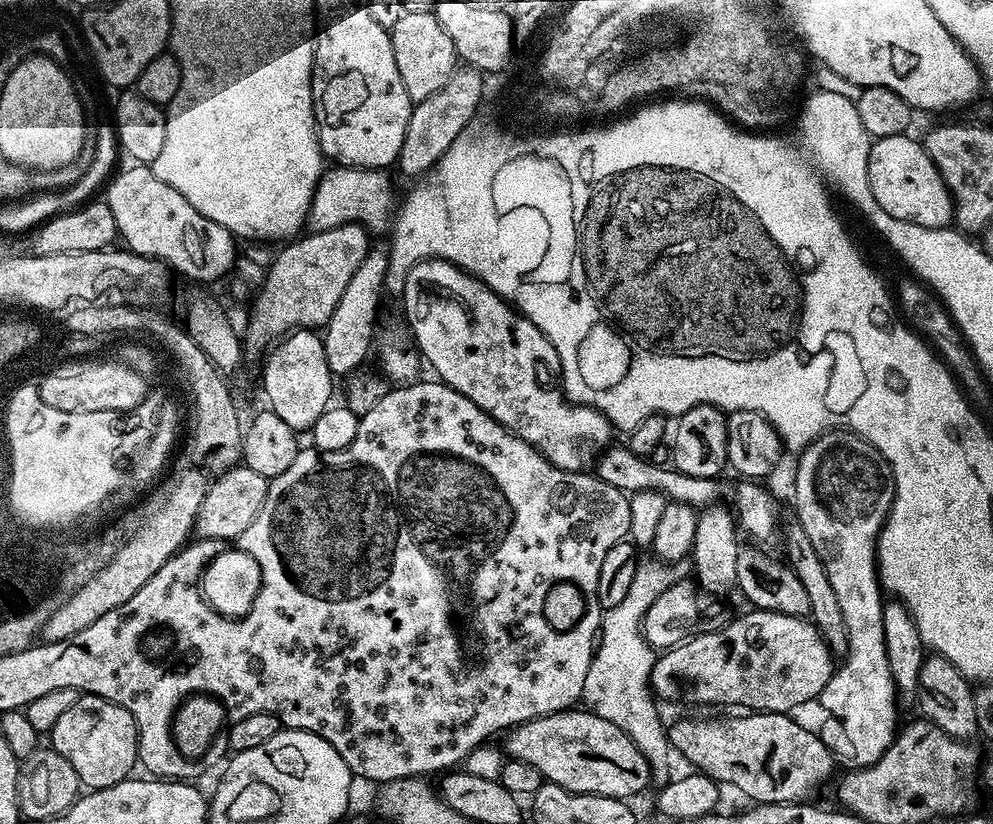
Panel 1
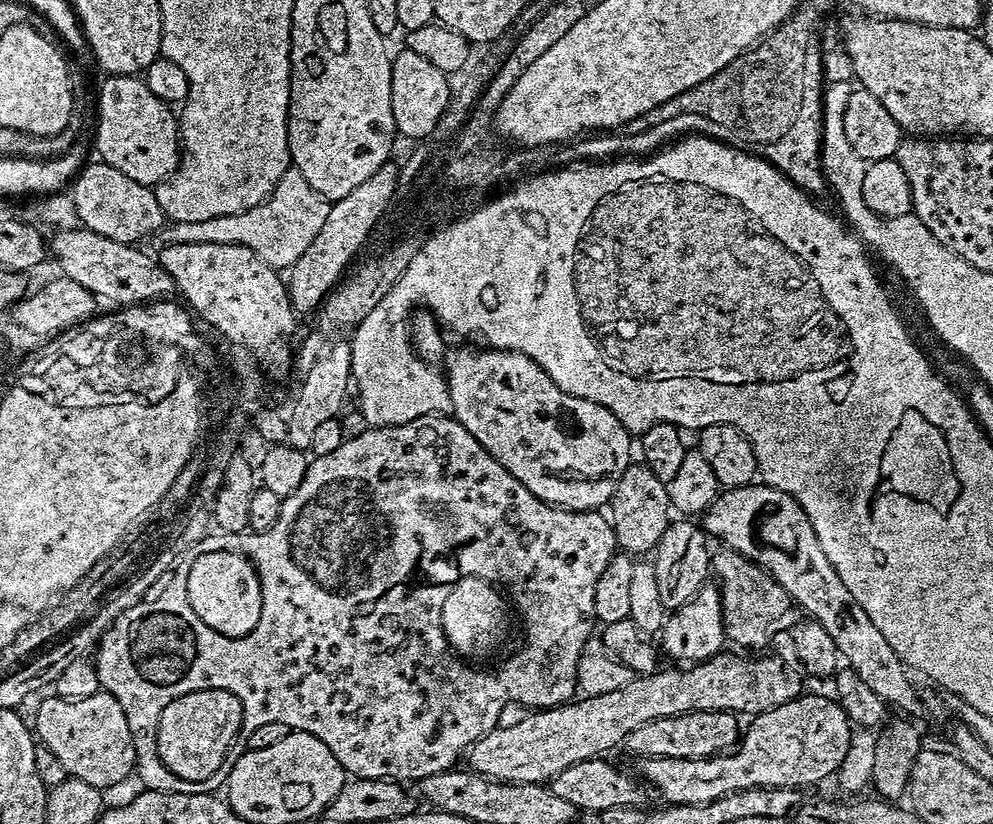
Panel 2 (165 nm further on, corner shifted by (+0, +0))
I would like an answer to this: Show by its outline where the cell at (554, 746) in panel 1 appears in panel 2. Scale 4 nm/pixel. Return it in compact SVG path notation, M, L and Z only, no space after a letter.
M801 694L790 702L779 704L776 708L763 709L759 714L751 717L752 725L750 725L745 732L743 729L742 735L739 737L735 747L731 750L725 750L717 755L703 756L702 758L658 758L657 756L650 756L641 759L639 761L641 772L639 772L639 775L643 777L653 789L656 787L657 790L665 796L663 799L669 804L705 804L706 802L714 802L726 794L734 794L738 790L746 790L747 788L794 788L797 790L804 790L804 787L806 787L807 784L820 784L827 778L827 776L832 778L837 775L839 767L842 766L842 760L846 756L846 752L850 747L851 736L854 731L854 725L852 721L848 719L847 714L844 713L843 706L833 699L831 695L828 696L807 696L807 694Z

